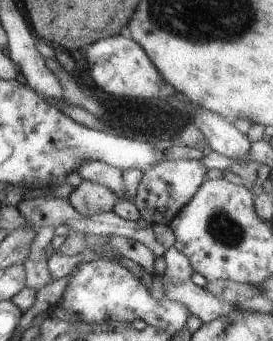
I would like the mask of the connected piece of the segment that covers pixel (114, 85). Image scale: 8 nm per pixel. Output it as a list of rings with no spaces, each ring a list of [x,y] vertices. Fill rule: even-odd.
[[[124,32],[120,35],[105,37],[87,47],[85,57],[91,67],[91,77],[99,89],[115,97],[129,99],[163,99],[175,96],[176,90],[163,80],[143,47],[130,39]]]

